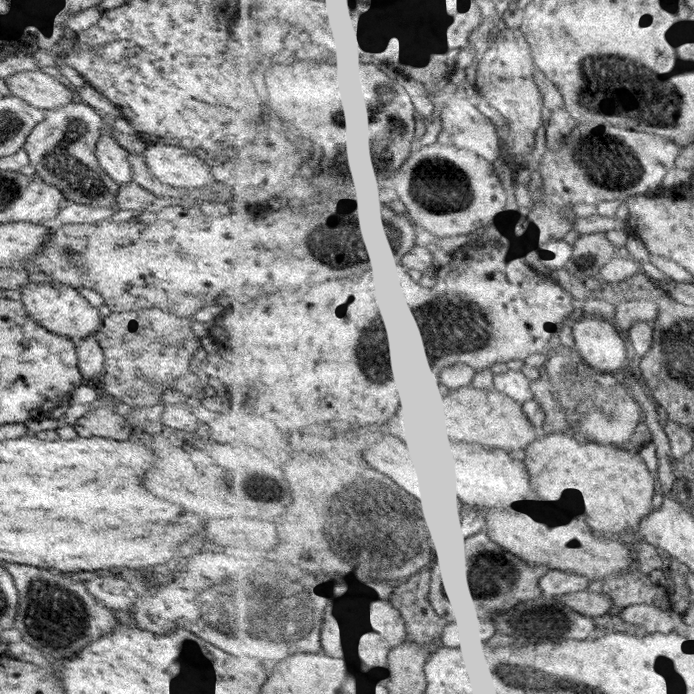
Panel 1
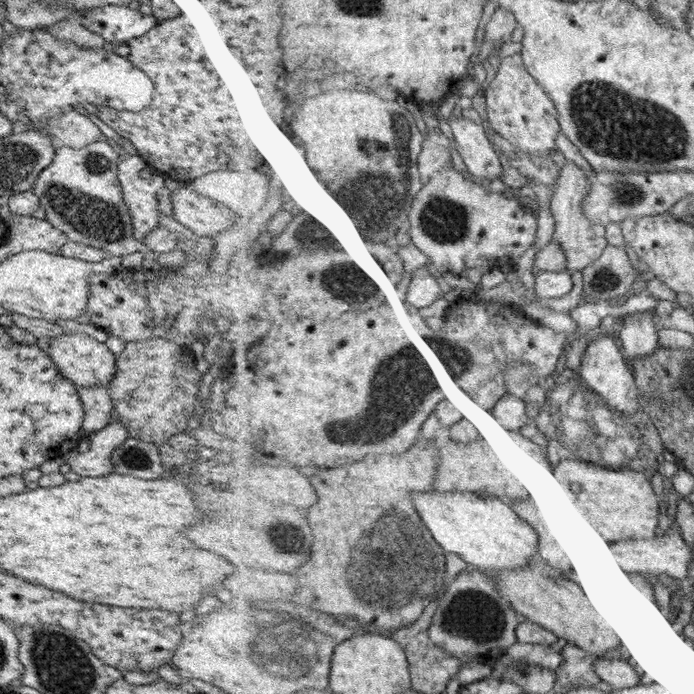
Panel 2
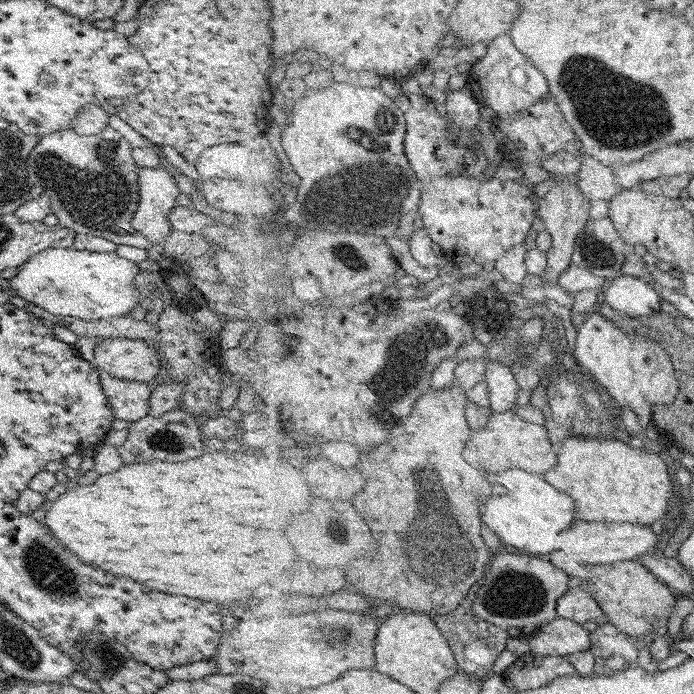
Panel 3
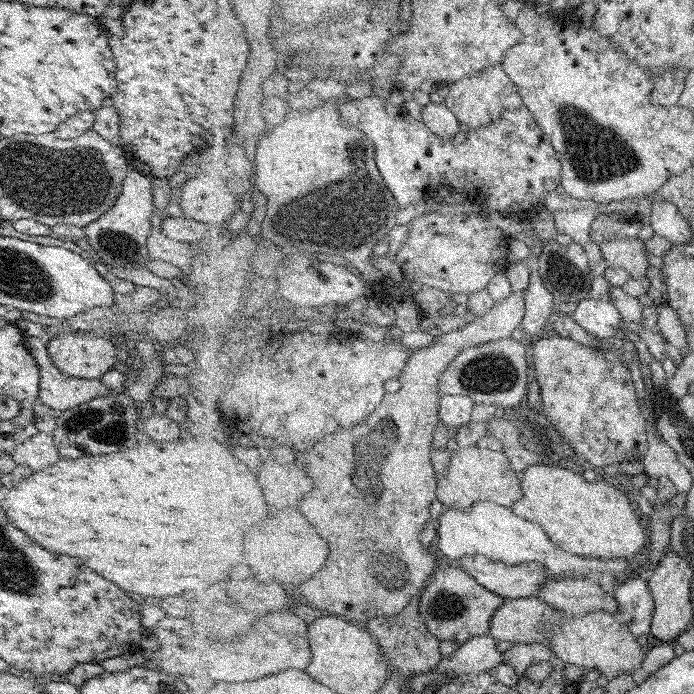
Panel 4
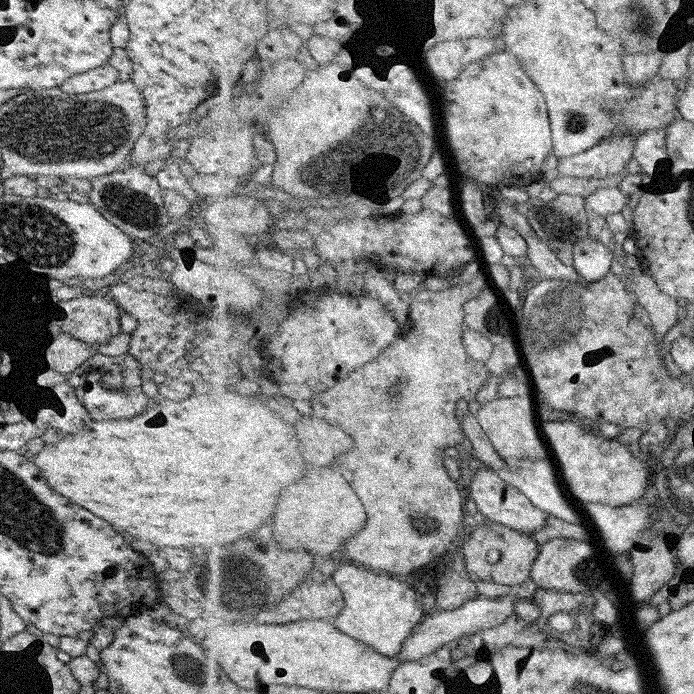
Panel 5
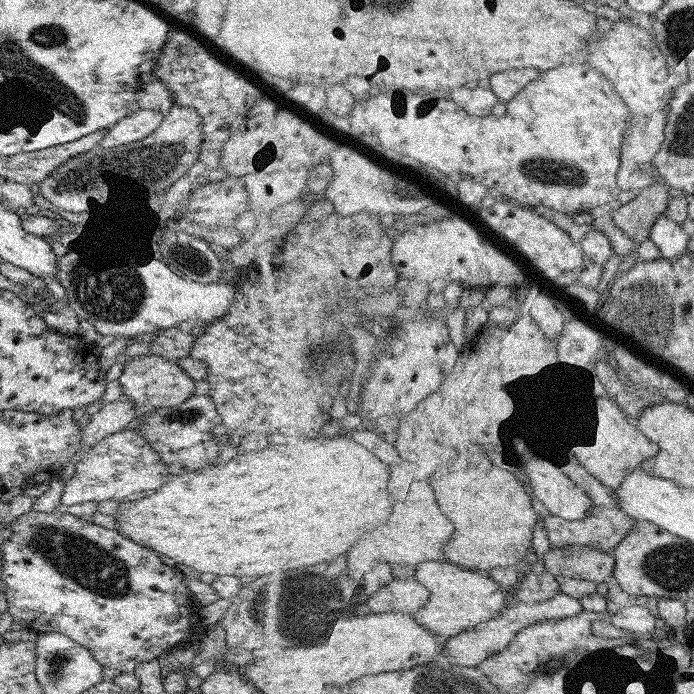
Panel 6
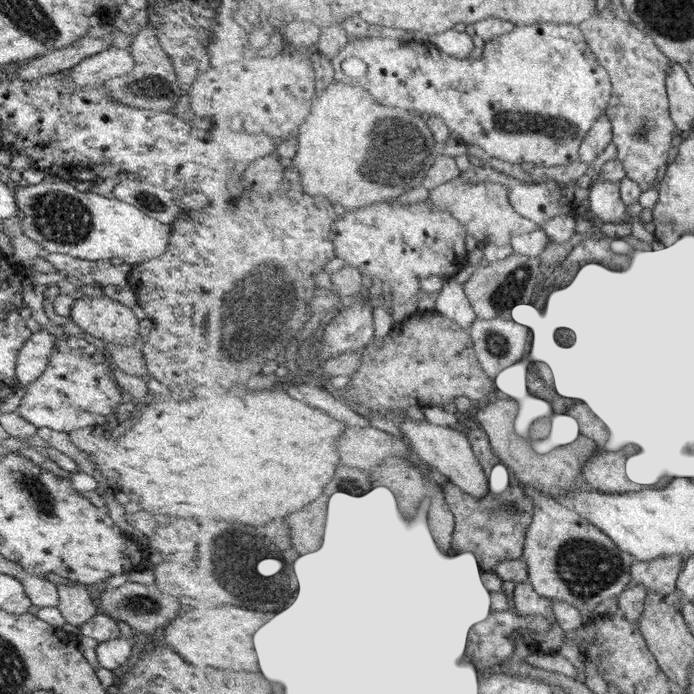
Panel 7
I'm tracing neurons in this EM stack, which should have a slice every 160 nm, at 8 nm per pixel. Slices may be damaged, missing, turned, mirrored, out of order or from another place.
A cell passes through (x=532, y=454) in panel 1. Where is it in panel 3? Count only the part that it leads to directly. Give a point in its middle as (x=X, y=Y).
(x=611, y=481)

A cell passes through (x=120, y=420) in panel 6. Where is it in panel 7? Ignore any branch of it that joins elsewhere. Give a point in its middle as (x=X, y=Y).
(x=33, y=358)

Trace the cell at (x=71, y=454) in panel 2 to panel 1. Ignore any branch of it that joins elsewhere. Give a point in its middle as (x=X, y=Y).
(x=103, y=421)

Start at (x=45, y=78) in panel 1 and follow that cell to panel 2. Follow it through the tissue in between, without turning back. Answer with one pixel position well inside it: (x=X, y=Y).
(x=72, y=130)

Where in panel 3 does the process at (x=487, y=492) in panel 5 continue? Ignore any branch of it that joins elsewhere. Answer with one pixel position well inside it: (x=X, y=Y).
(x=588, y=543)

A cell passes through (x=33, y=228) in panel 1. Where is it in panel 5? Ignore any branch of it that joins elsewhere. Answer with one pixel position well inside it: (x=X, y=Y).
(x=44, y=238)

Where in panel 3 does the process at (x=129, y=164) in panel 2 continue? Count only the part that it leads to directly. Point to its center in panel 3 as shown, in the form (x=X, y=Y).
(x=158, y=192)

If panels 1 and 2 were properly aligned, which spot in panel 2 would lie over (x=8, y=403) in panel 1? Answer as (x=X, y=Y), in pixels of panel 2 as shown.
(x=12, y=444)

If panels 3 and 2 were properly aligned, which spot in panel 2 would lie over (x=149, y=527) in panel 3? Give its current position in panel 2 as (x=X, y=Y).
(x=115, y=540)

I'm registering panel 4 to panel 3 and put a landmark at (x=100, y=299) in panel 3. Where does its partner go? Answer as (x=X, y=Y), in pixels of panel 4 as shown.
(x=44, y=283)

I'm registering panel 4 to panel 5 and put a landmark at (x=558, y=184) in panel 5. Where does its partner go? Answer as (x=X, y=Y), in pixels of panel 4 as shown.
(x=574, y=229)

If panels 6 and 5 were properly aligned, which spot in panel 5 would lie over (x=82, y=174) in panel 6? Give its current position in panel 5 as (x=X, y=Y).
(x=37, y=123)

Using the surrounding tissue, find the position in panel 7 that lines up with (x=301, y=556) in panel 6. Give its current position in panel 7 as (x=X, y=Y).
(x=229, y=510)

